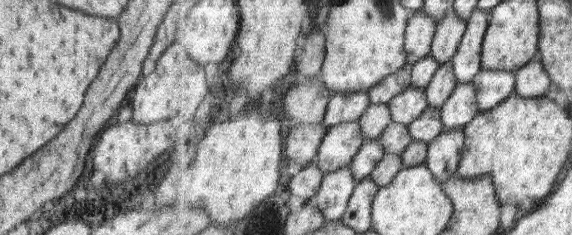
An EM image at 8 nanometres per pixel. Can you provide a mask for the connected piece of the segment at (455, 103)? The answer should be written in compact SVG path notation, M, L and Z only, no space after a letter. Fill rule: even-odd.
M461 82L454 95L443 106L443 119L449 130L458 127L465 129L483 111L476 87L473 82Z

